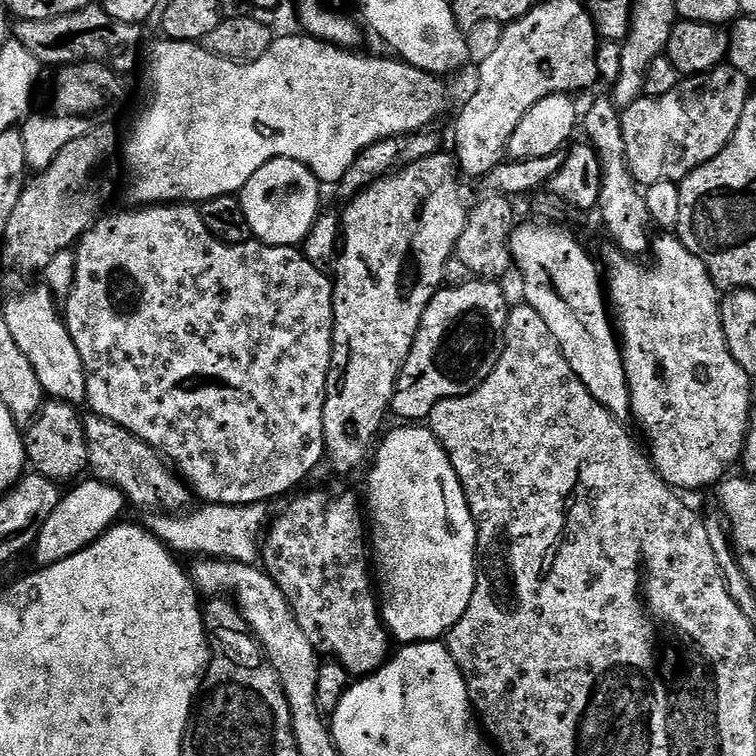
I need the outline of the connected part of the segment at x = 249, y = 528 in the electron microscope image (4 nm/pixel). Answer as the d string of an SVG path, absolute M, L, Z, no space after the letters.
M205 504L183 512L157 511L146 521L152 535L173 553L185 552L191 558L233 560L239 564L256 564L260 560L262 537L269 523L269 505L263 504Z

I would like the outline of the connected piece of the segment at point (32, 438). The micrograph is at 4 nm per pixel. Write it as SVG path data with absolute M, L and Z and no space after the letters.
M49 399L40 409L39 416L27 425L24 437L24 455L31 471L57 482L75 481L88 468L88 447L84 433L84 416L74 404Z

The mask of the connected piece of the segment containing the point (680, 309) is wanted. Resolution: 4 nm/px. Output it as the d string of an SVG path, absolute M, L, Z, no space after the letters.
M675 234L657 235L651 241L650 256L653 256L656 261L647 268L646 265L640 264L644 262L637 262L633 257L626 256L619 250L612 250L608 256L608 274L606 270L606 296L610 301L611 311L614 313L614 324L618 329L618 339L624 353L624 369L632 399L632 416L640 423L640 428L644 431L645 438L648 439L649 445L647 444L647 447L650 449L650 459L664 481L673 482L672 480L676 480L675 487L677 489L708 487L711 489L735 469L732 468L735 464L737 467L741 463L748 437L748 426L754 420L754 416L752 416L752 384L754 384L754 380L753 377L746 374L746 370L742 370L742 366L738 366L738 362L734 362L733 356L730 355L730 346L726 346L726 334L722 334L722 318L720 317L721 293L718 291L716 283L710 278L704 263L694 254L690 254L690 250L686 250L680 237Z

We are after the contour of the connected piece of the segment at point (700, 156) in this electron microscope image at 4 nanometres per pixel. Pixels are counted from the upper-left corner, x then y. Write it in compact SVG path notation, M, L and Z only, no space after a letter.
M725 62L714 70L703 72L697 76L681 79L670 94L661 96L644 96L635 100L629 108L623 109L622 138L626 142L626 158L637 185L647 186L654 182L667 180L679 182L686 179L696 168L710 162L730 142L730 138L738 130L738 122L742 118L742 110L750 95L750 81L742 70L733 68Z

